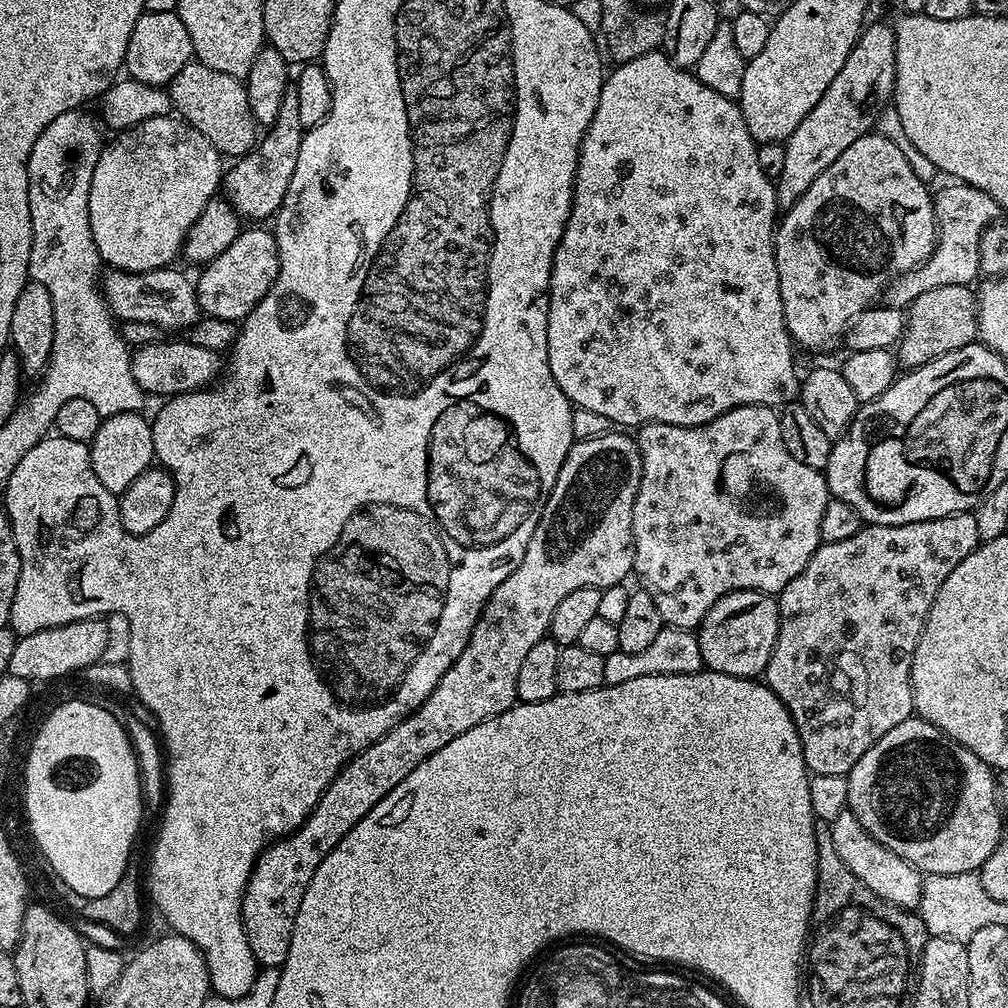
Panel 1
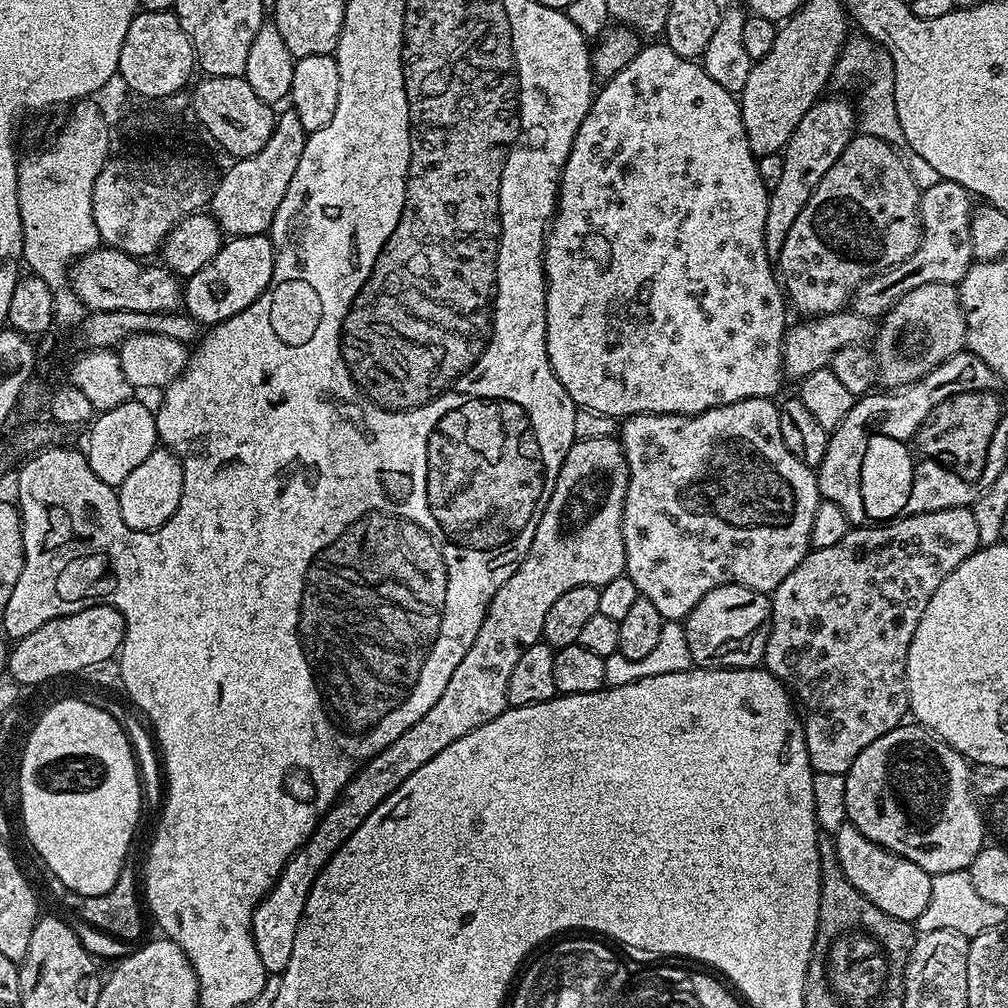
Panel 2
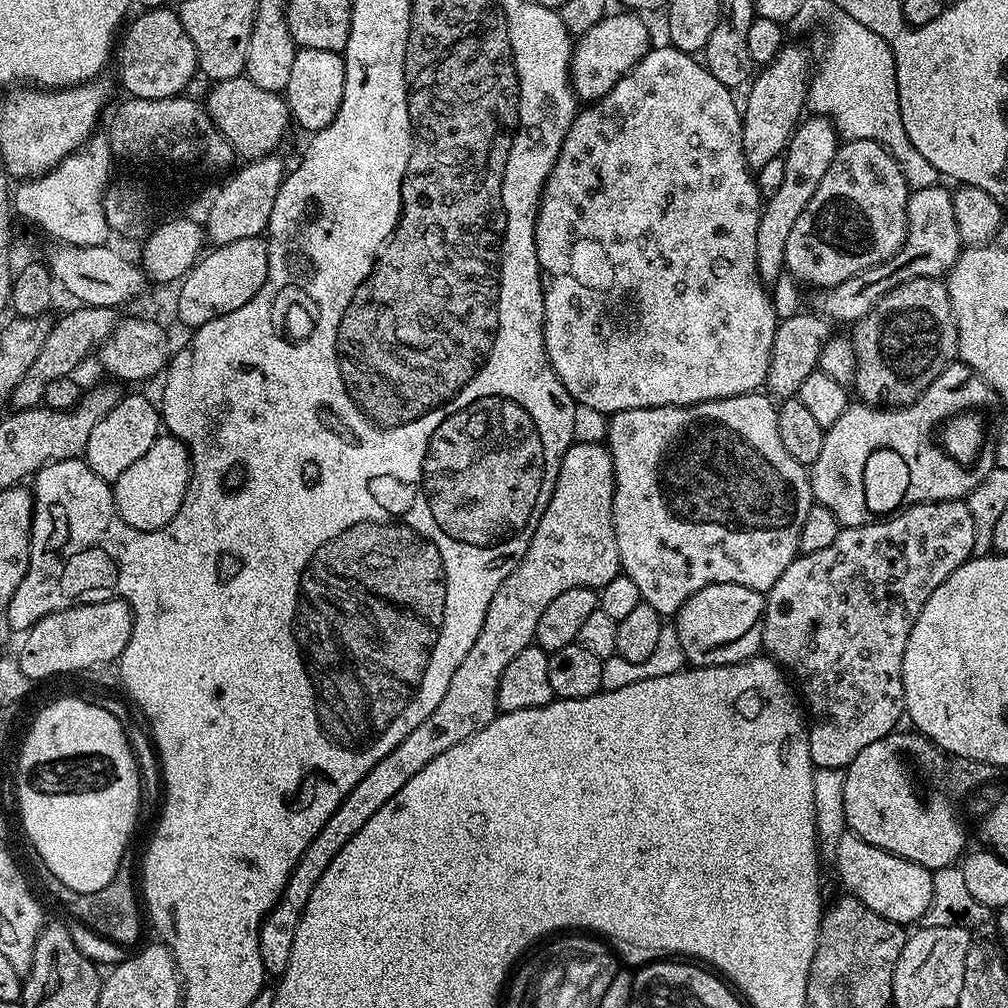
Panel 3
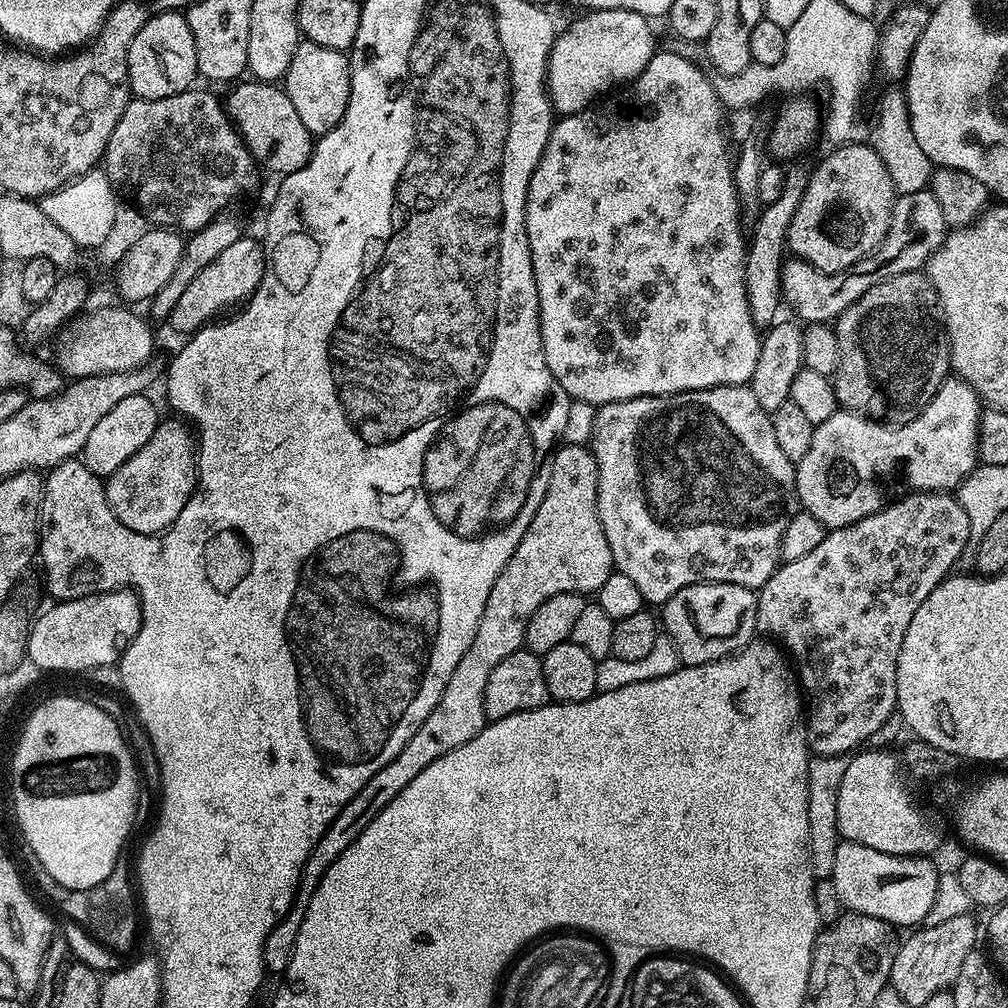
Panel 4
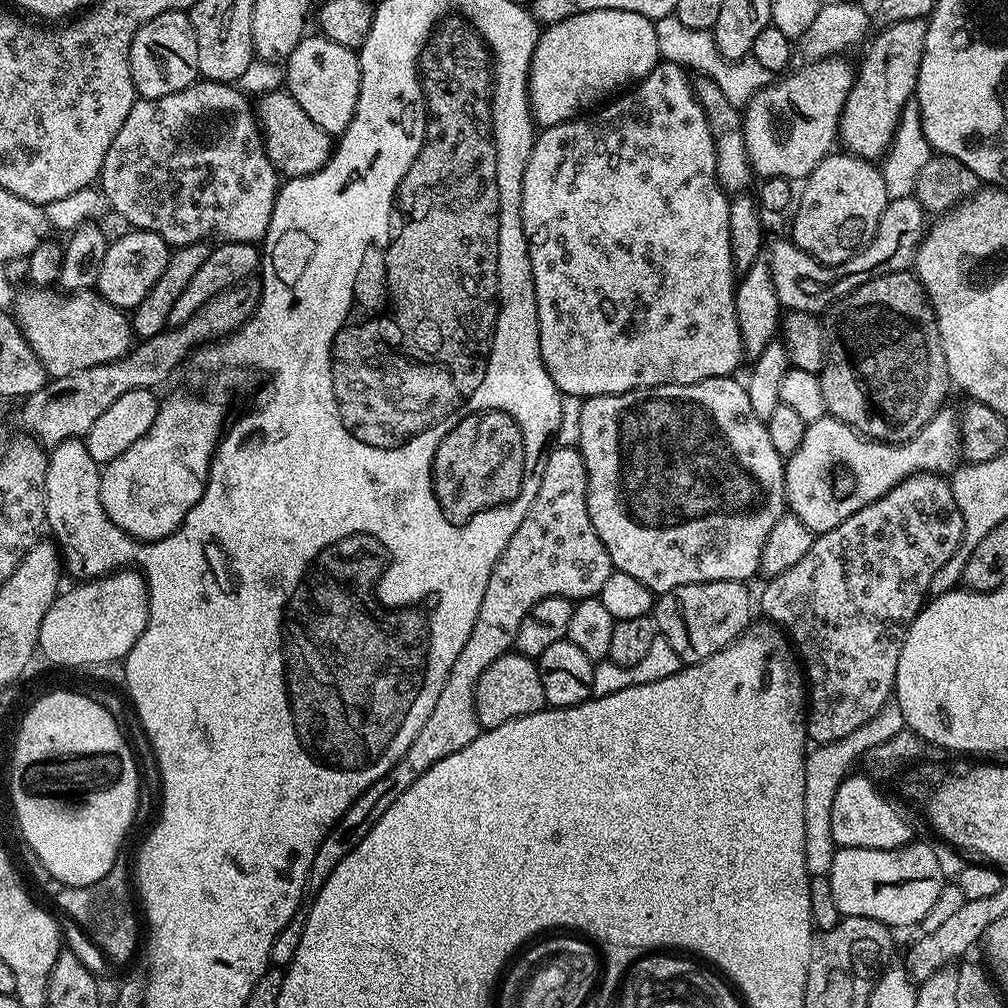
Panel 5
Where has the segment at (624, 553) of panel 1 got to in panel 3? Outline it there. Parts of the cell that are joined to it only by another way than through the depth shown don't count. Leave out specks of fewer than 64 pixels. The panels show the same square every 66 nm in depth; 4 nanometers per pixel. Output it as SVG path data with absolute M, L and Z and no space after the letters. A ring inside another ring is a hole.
M573 442L560 459L560 469L556 485L552 491L550 502L534 530L534 538L526 550L526 554L518 562L518 566L498 586L494 598L490 598L490 606L486 610L486 618L482 622L482 630L478 634L478 642L470 646L470 654L462 658L462 666L454 670L454 678L450 678L450 686L446 686L446 694L442 694L442 702L415 730L406 734L404 741L358 786L350 790L350 794L338 806L334 814L318 830L314 842L306 846L302 858L288 875L284 892L280 901L272 907L272 911L262 922L258 934L258 954L262 954L262 966L269 977L283 977L286 966L290 966L290 949L294 946L294 930L298 930L298 922L304 913L306 902L310 902L310 893L318 886L318 878L326 874L326 866L338 858L338 850L366 826L366 822L422 766L430 766L438 754L446 754L450 746L458 746L466 738L470 738L478 730L482 730L491 720L496 719L498 709L496 695L498 682L502 678L502 670L522 654L536 639L538 618L542 618L542 610L558 598L558 594L575 588L603 588L615 576L621 575L618 558L618 542L614 534L612 521L612 491L614 490L614 462L603 443L582 444Z

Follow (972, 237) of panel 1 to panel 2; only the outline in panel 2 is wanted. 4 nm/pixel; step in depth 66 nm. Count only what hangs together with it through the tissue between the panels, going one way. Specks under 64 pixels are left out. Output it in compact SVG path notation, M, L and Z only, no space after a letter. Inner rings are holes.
M938 181L934 186L920 193L920 245L910 258L893 268L871 276L867 282L858 285L850 301L851 311L869 318L883 318L888 311L910 290L926 286L930 282L959 285L974 263L970 226L974 211L974 197L958 182Z

